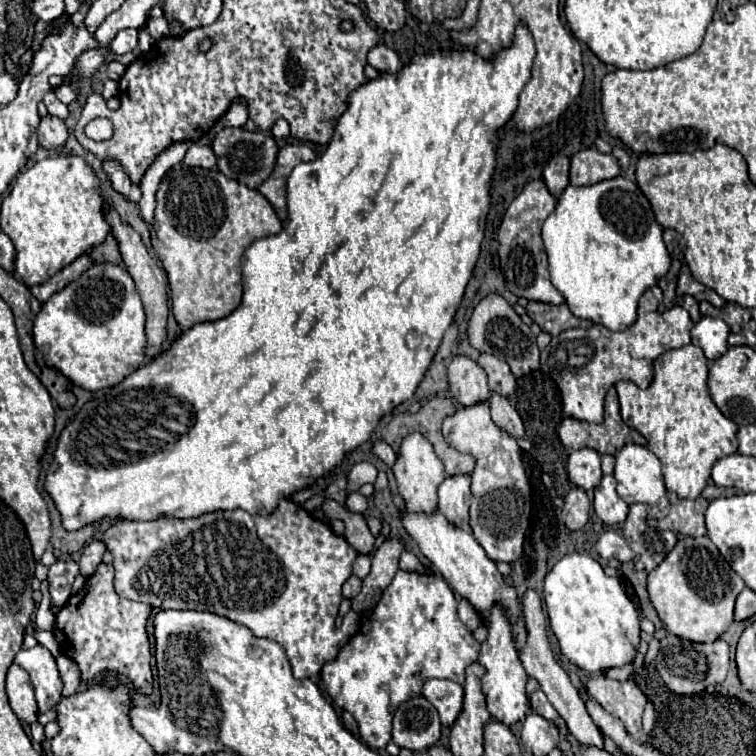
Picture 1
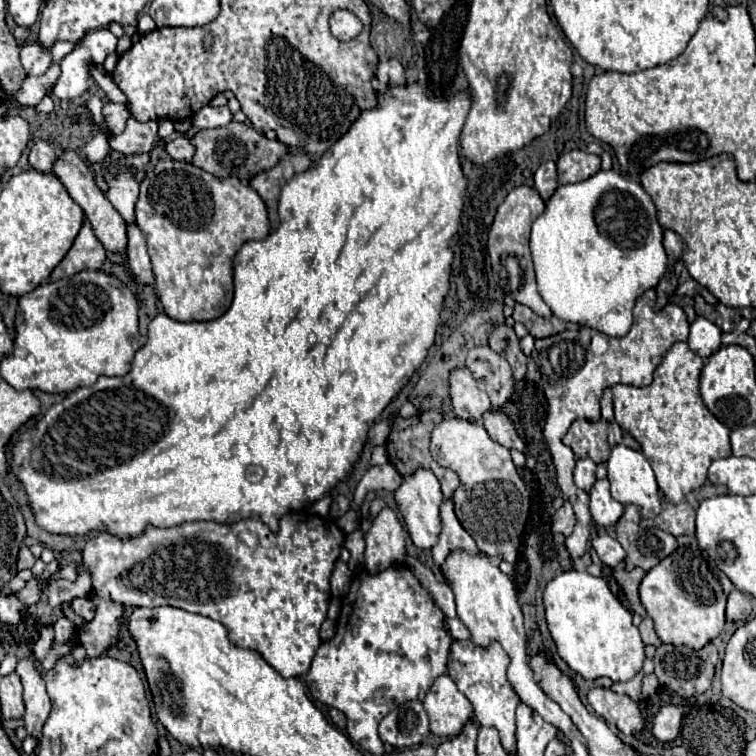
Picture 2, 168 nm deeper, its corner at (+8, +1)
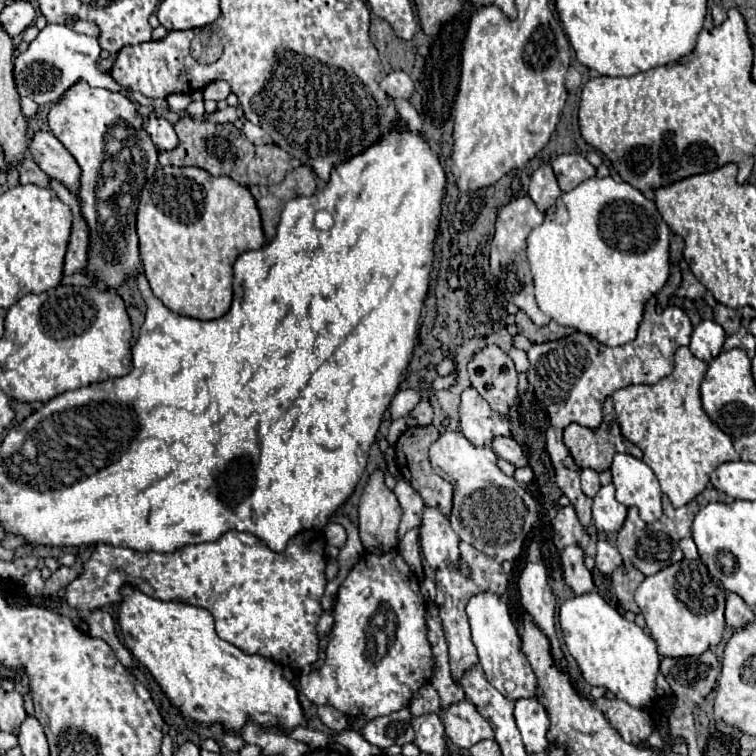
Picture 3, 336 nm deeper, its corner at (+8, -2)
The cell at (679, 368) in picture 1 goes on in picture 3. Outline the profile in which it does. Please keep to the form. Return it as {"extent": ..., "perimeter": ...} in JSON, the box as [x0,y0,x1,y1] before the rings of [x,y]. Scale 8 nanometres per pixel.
{"extent":[613,348,739,508],"perimeter":[[[689,348],[675,352],[675,368],[657,384],[627,386],[613,392],[617,424],[621,434],[643,452],[643,462],[655,472],[661,490],[675,508],[691,502],[705,490],[711,472],[729,460],[739,460],[731,438],[711,422],[701,408],[699,386],[707,372],[707,364],[691,354]]]}

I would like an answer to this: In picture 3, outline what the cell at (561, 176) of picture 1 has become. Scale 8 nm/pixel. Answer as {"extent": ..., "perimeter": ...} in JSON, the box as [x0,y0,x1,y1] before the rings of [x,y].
{"extent":[529,164,561,212],"perimeter":[[[549,164],[539,166],[533,176],[531,176],[531,184],[529,184],[529,196],[533,198],[533,202],[537,204],[537,208],[541,212],[545,212],[561,194],[561,188],[557,184],[557,178],[553,174],[553,168]]]}

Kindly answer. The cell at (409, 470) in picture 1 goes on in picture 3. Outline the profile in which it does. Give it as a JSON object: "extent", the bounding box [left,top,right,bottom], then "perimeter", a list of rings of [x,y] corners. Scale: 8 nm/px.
{"extent":[419,506,459,568],"perimeter":[[[425,506],[419,522],[419,542],[423,556],[431,568],[441,568],[451,562],[459,564],[459,536],[451,530],[449,520],[439,510],[439,506]]]}

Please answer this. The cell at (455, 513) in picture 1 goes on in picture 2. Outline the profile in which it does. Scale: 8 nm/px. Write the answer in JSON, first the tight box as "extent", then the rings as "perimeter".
{"extent":[431,501,481,569],"perimeter":[[[443,501],[443,505],[441,505],[441,519],[443,519],[443,533],[439,537],[439,543],[431,549],[433,563],[439,569],[445,563],[445,557],[449,557],[449,553],[457,553],[457,551],[471,553],[471,555],[481,553],[477,549],[473,537],[457,521],[457,517],[453,513],[453,503],[451,501]]]}

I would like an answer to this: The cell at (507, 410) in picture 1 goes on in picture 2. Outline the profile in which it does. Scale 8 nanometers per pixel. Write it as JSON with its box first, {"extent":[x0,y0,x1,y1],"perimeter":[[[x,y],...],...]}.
{"extent":[483,411,525,451],"perimeter":[[[503,411],[485,413],[485,415],[483,415],[483,425],[485,425],[489,437],[491,437],[495,443],[499,443],[499,445],[503,445],[503,447],[507,447],[507,449],[523,451],[525,445],[523,445],[521,437],[517,435],[513,423],[507,419],[507,415],[505,415]]]}

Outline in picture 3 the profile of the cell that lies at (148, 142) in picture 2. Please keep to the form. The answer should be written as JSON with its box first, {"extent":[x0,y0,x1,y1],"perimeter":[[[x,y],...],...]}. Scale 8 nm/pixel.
{"extent":[143,118,179,152],"perimeter":[[[165,118],[145,120],[143,130],[149,134],[149,138],[153,140],[153,144],[159,152],[171,152],[179,146],[179,138],[177,138],[173,126]]]}

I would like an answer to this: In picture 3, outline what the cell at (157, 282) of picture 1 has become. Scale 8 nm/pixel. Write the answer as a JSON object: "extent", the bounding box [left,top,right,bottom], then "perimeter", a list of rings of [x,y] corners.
{"extent":[31,132,81,194],"perimeter":[[[37,132],[31,140],[31,152],[39,168],[51,180],[61,182],[69,192],[79,194],[81,168],[77,168],[69,150],[51,132]]]}

